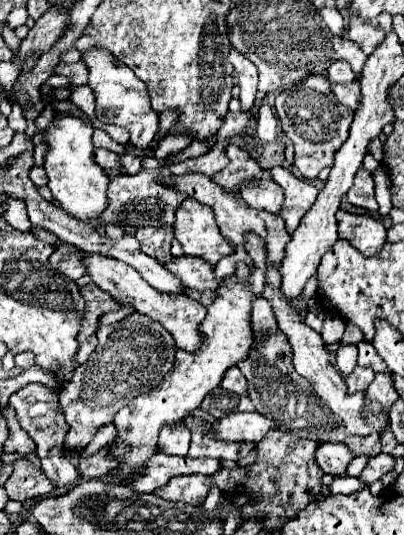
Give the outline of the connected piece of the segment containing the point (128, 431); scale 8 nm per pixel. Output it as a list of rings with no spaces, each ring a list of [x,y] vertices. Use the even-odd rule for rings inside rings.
[[[246,235],[246,251],[254,261],[254,271],[250,273],[250,285],[242,285],[236,275],[230,275],[224,285],[218,289],[218,297],[212,305],[208,305],[206,321],[202,321],[202,345],[194,353],[186,353],[178,349],[178,357],[174,363],[174,369],[162,379],[160,385],[156,385],[152,391],[134,397],[130,405],[122,407],[116,417],[114,425],[118,429],[118,439],[122,441],[112,453],[118,459],[118,477],[128,479],[136,471],[142,469],[144,461],[156,453],[154,445],[158,441],[158,431],[166,421],[178,421],[184,415],[188,415],[192,409],[200,407],[202,399],[210,389],[218,387],[224,373],[234,367],[238,361],[242,361],[252,345],[252,299],[254,295],[262,295],[264,289],[264,269],[266,269],[266,251],[260,237]]]

